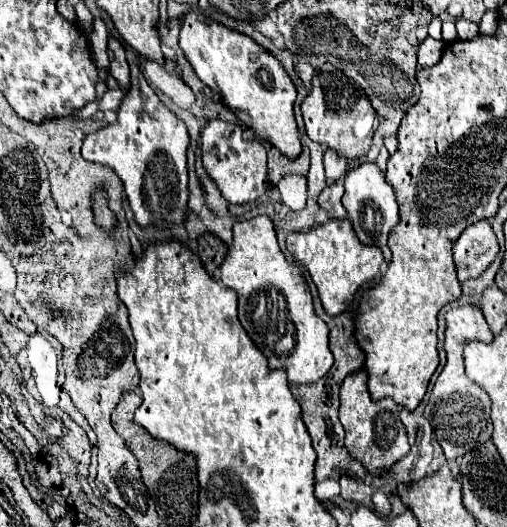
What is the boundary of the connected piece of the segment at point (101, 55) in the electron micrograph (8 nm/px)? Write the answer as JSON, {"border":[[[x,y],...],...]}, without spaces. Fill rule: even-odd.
{"border":[[[93,17],[93,27],[95,27],[95,35],[89,37],[91,53],[93,53],[93,59],[95,59],[95,65],[99,69],[105,69],[109,65],[109,57],[107,57],[107,37],[109,37],[109,31],[107,31],[107,27],[105,27],[101,17]]]}

